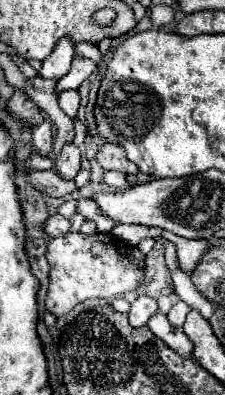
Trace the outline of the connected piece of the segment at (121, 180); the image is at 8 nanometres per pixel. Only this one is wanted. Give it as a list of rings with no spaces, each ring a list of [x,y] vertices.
[[[106,170],[106,172],[102,174],[102,178],[104,178],[104,182],[106,182],[110,188],[114,188],[114,190],[124,190],[124,188],[128,188],[126,176],[124,176],[122,172],[118,172],[118,170]]]

